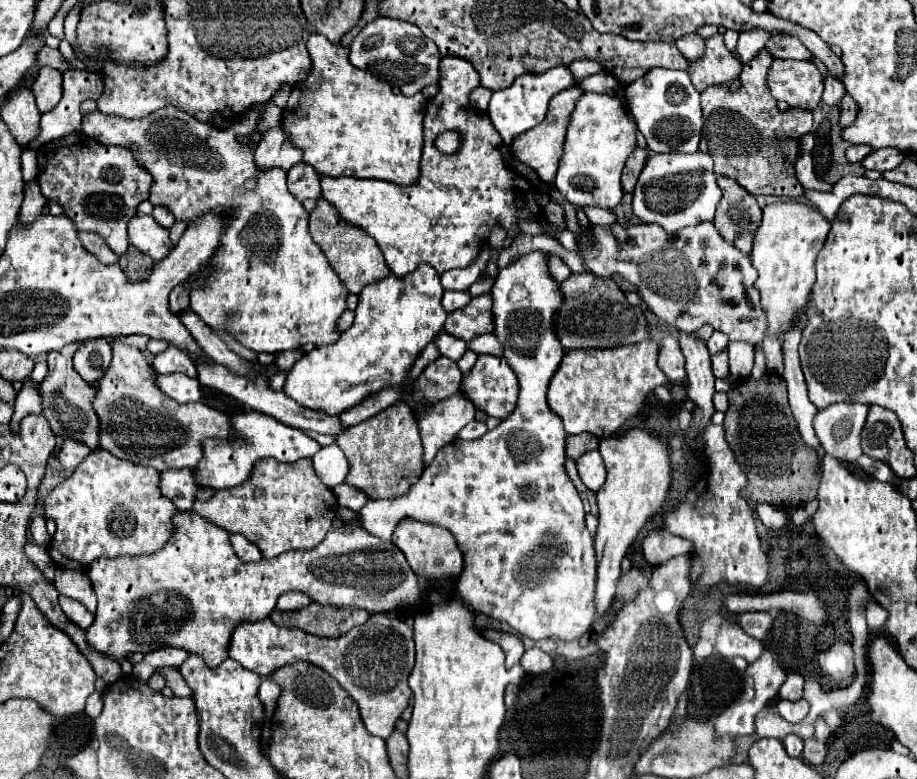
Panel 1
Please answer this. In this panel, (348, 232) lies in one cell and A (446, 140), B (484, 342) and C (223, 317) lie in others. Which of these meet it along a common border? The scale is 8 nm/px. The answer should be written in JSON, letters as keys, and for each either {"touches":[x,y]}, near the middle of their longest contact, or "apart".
{"A":"apart","B":"apart","C":{"touches":[325,256]}}

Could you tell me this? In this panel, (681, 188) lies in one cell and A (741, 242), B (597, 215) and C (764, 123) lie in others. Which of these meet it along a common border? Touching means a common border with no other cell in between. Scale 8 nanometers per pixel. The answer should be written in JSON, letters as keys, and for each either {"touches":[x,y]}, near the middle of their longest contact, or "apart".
{"A":{"touches":[720,198]},"B":"apart","C":{"touches":[712,160]}}

